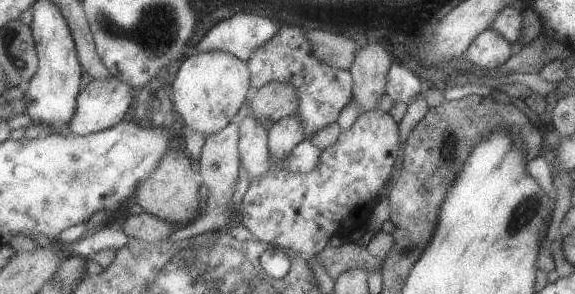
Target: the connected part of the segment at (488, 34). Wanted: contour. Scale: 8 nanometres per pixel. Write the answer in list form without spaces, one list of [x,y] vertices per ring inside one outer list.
[[[492,27],[483,30],[464,52],[464,58],[480,67],[498,67],[512,53],[512,46]]]

